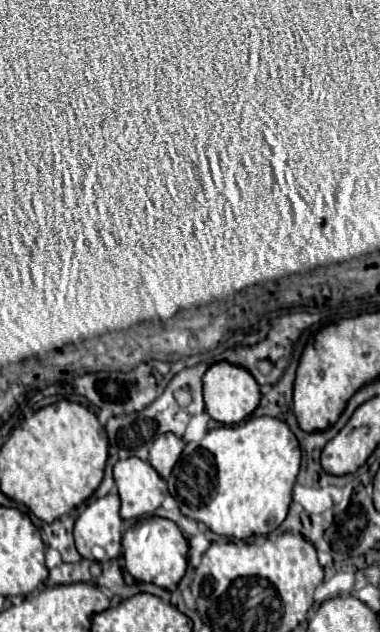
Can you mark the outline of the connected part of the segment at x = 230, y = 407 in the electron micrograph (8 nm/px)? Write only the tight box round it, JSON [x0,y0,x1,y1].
[203,362,261,426]

